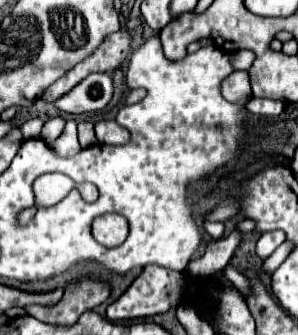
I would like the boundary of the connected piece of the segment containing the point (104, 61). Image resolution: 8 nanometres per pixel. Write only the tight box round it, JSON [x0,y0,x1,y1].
[43,31,131,101]

